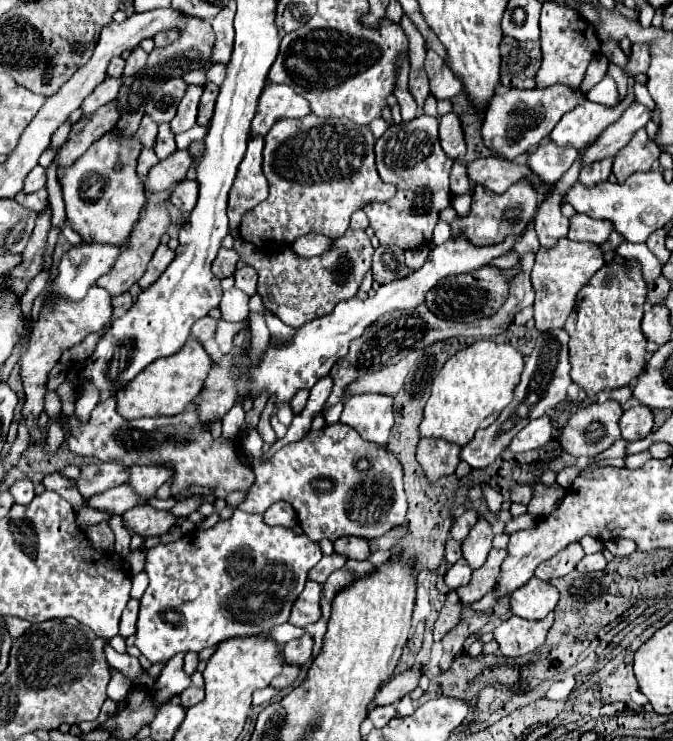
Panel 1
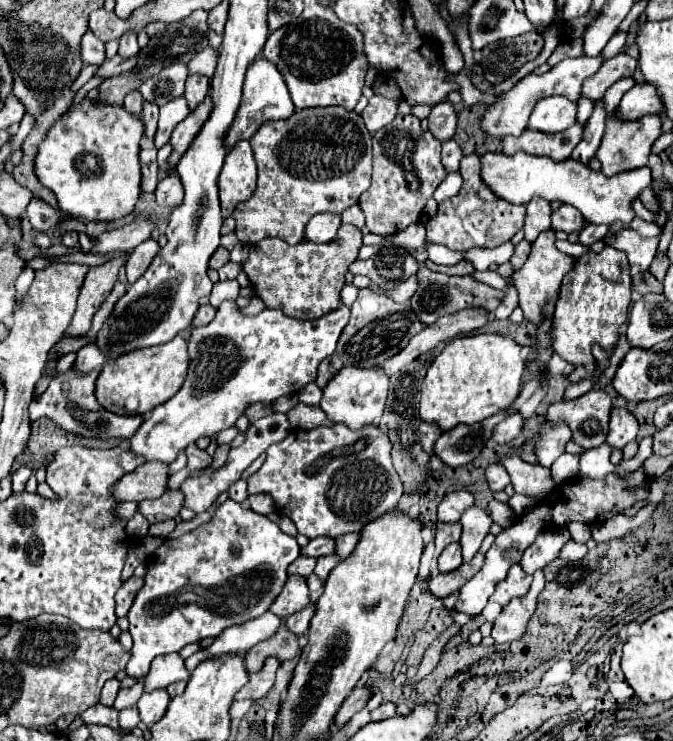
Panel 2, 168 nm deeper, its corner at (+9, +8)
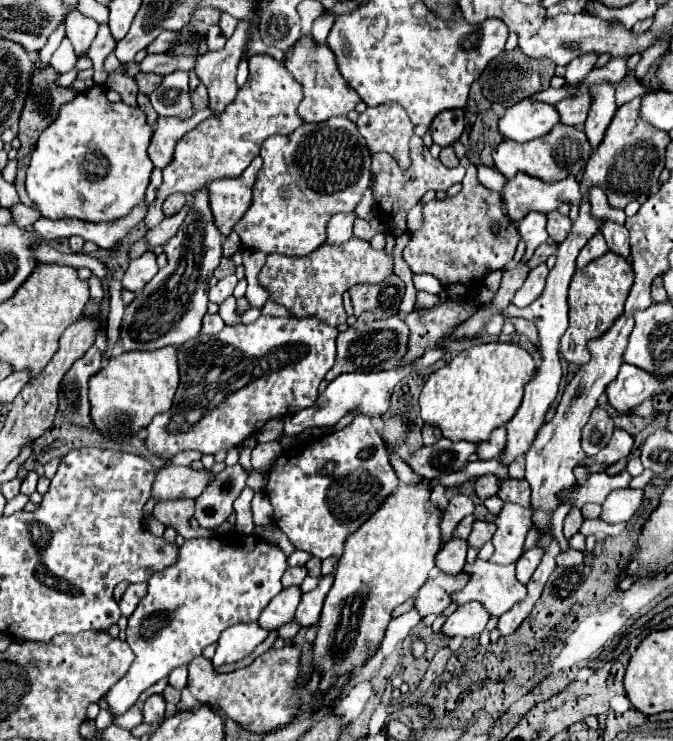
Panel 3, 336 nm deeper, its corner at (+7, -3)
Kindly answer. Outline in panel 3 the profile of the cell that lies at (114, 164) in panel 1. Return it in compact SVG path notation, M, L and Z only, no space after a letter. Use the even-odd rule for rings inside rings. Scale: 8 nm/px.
M92 86L86 92L78 92L72 102L66 102L58 118L40 134L36 150L32 152L30 166L26 170L26 192L36 204L40 214L50 220L78 218L88 222L110 222L126 216L136 204L144 200L144 192L154 170L148 158L148 144L152 138L152 126L146 122L146 114L140 108L132 108L124 102L112 104L106 98L104 86Z

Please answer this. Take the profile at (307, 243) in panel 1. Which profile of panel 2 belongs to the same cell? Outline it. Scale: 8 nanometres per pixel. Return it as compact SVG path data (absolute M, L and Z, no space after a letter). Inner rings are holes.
M318 213L308 221L304 239L312 241L312 243L328 243L328 241L334 239L338 227L340 227L340 215L336 215L336 213Z

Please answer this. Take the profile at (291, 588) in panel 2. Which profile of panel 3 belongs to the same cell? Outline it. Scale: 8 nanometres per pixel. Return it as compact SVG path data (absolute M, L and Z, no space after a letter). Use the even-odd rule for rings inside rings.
M290 586L284 588L268 606L266 612L262 612L262 616L258 618L258 624L266 630L276 630L282 624L290 622L294 618L294 612L300 604L302 598L302 590L298 586Z

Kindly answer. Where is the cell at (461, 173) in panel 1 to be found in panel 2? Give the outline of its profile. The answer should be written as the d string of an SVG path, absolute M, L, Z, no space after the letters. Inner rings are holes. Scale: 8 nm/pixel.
M450 139L450 141L442 143L442 165L448 173L454 173L460 169L460 159L462 159L462 151L456 141Z

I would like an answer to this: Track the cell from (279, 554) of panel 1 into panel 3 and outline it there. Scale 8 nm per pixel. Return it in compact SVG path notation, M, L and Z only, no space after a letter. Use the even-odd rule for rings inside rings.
M230 534L230 536L218 536L218 538L194 538L186 540L180 548L180 560L156 572L148 580L148 594L138 604L134 614L128 618L126 628L126 642L134 652L134 662L124 674L124 678L106 692L106 704L110 714L116 718L124 714L130 706L134 706L144 690L148 690L158 680L166 678L176 666L190 664L192 658L200 656L202 650L214 642L218 642L220 634L238 622L256 622L260 612L270 604L270 600L280 594L282 584L280 578L286 572L286 554L270 546L258 536L242 536L242 534Z

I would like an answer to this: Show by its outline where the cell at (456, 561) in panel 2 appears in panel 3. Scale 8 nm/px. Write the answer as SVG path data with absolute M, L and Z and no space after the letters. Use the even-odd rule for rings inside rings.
M452 538L438 552L438 556L436 556L436 568L440 572L444 572L444 574L450 574L450 576L460 574L462 568L464 568L464 564L466 564L466 550L468 550L468 542L466 540Z

